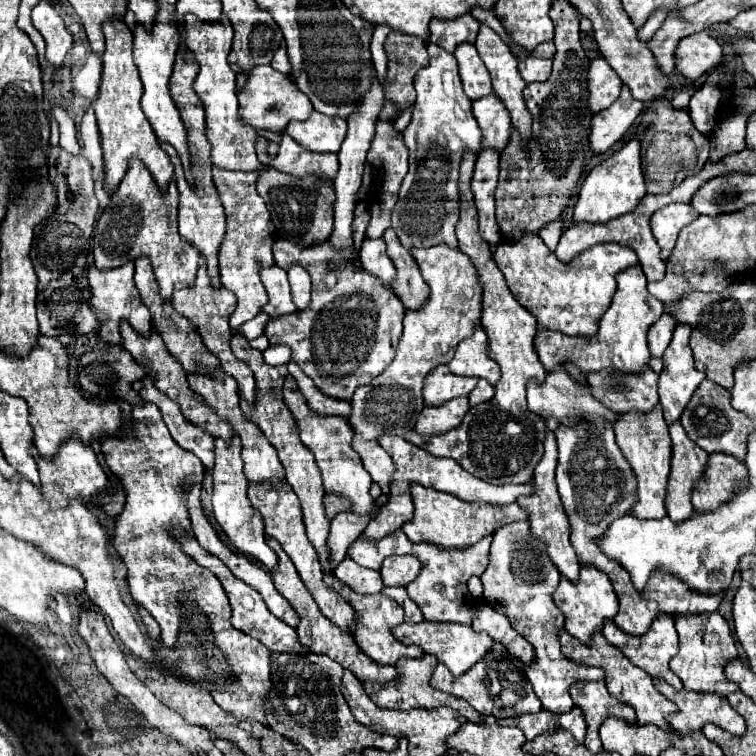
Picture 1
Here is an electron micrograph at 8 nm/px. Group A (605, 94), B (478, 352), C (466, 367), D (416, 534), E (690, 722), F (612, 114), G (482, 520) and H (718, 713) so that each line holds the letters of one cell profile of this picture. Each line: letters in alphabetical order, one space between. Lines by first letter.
A
B C
D G
E H
F

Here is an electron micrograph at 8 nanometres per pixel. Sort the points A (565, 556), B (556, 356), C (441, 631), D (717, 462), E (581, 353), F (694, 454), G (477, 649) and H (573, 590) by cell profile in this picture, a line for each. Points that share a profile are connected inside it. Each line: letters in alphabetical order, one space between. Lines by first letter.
A
B E
C G
D
F
H

